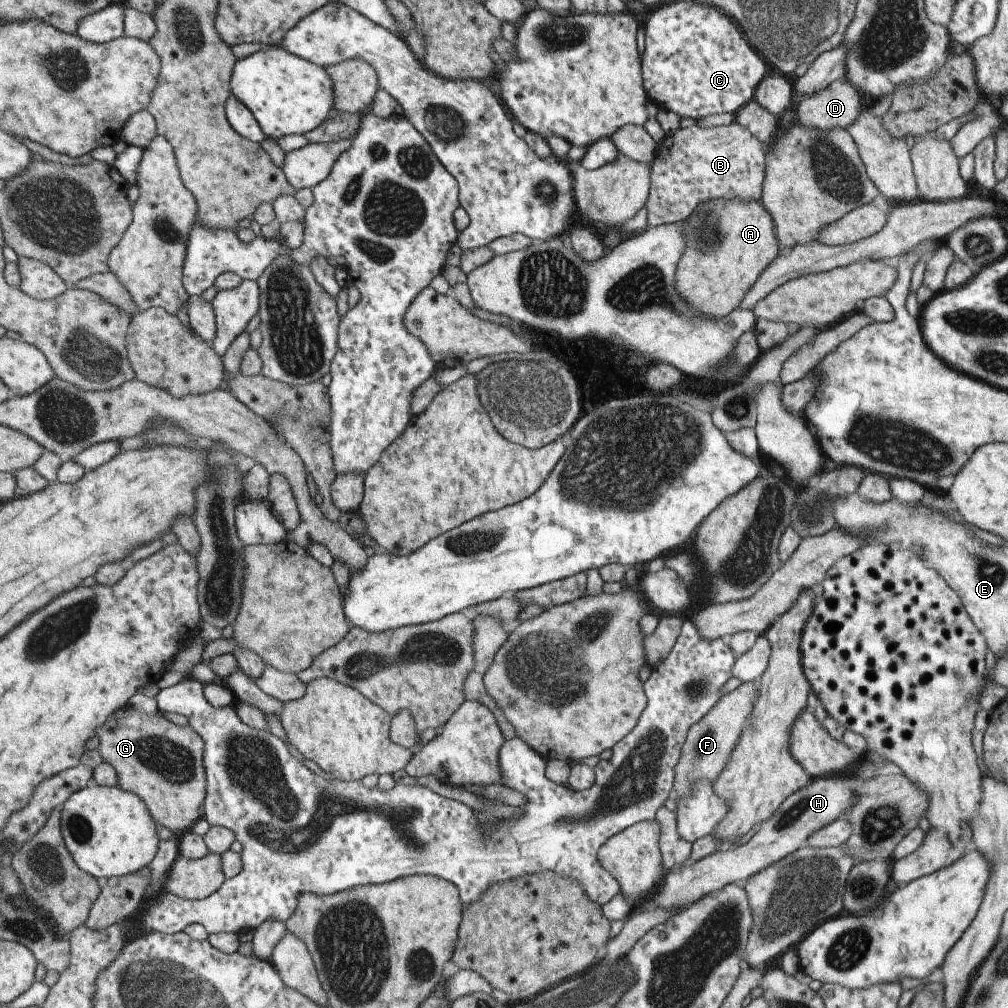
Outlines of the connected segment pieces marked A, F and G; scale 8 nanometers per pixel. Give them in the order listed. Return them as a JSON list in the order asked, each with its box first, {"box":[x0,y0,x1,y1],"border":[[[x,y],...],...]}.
[{"box":[674,199,779,319],"border":[[[715,199],[710,203],[705,203],[704,205],[699,205],[698,208],[689,216],[689,218],[683,220],[686,222],[686,227],[684,228],[685,235],[685,248],[677,261],[674,270],[674,289],[678,292],[678,295],[682,297],[683,302],[686,302],[696,311],[702,312],[704,317],[709,319],[718,319],[722,316],[728,314],[732,310],[738,308],[742,302],[743,295],[751,288],[751,285],[755,282],[755,279],[760,275],[760,272],[765,270],[765,267],[778,255],[779,246],[776,239],[776,234],[773,234],[773,221],[766,210],[763,210],[763,206],[760,201],[744,203],[736,199],[735,201],[724,201]]]},{"box":[671,681,758,800],"border":[[[758,681],[740,683],[734,690],[725,693],[696,723],[693,723],[683,741],[679,762],[674,768],[674,781],[671,797],[677,800],[690,793],[690,786],[697,777],[715,780],[719,771],[723,768],[727,757],[730,755],[733,745],[741,734],[740,730],[748,721],[754,702],[758,697]]]},{"box":[94,705,206,836],"border":[[[128,705],[118,708],[113,714],[107,716],[106,722],[95,730],[94,735],[99,741],[97,750],[100,753],[102,760],[109,763],[115,769],[117,786],[121,787],[124,791],[129,791],[136,794],[145,803],[151,818],[157,825],[165,826],[165,828],[168,828],[173,835],[177,836],[180,836],[185,831],[189,831],[190,827],[196,822],[196,820],[202,816],[206,785],[203,772],[204,768],[202,767],[203,743],[199,738],[199,735],[189,725],[173,724],[165,719],[163,715],[159,714],[159,712],[145,715],[144,712],[133,711]]]}]

